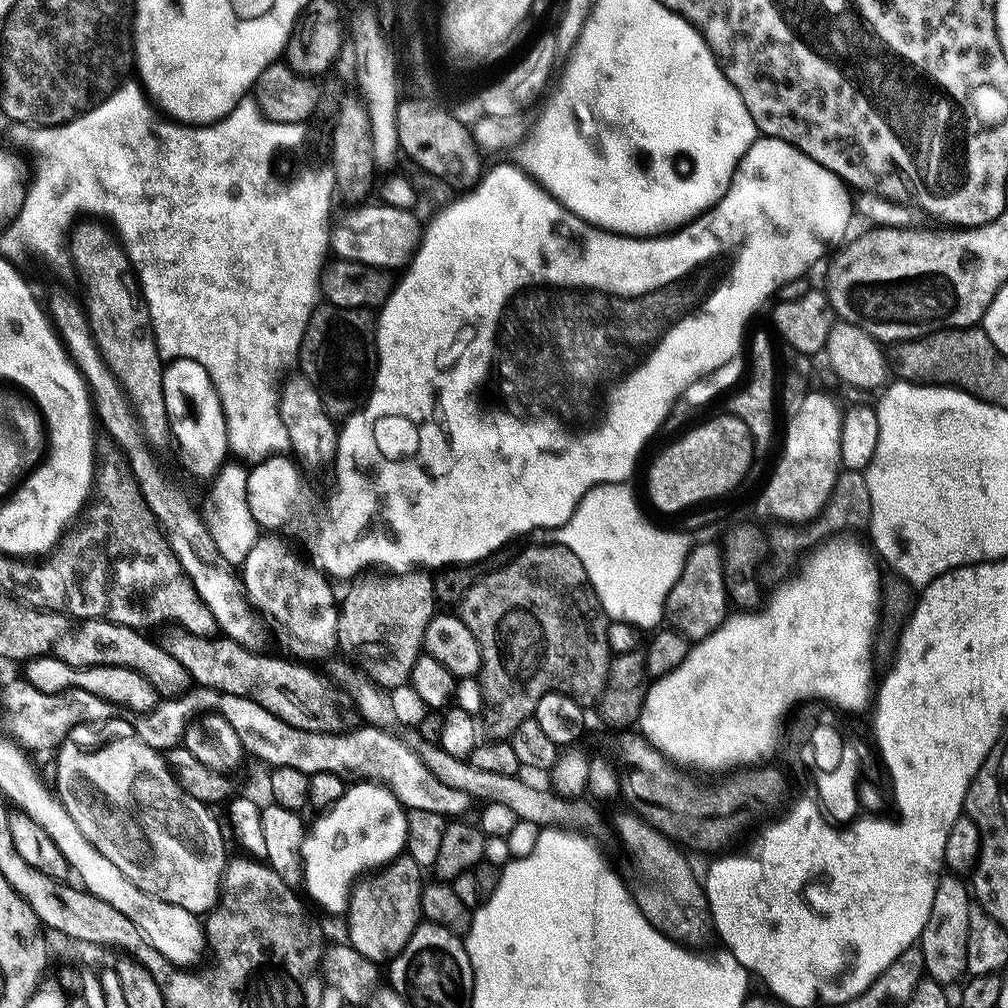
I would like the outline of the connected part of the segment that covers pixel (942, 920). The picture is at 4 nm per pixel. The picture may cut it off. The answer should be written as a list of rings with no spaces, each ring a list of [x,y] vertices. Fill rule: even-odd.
[[[956,874],[941,875],[936,881],[934,902],[930,906],[929,917],[922,926],[918,947],[924,959],[924,971],[927,979],[936,980],[945,986],[951,986],[956,979],[965,975],[964,937],[968,930],[970,911],[970,892]],[[961,975],[961,976],[960,976]],[[960,976],[960,977],[959,977]]]

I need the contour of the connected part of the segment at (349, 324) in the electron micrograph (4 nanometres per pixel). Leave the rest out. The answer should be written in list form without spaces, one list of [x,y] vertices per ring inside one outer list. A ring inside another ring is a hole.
[[[320,306],[312,314],[312,322],[308,325],[300,347],[299,363],[304,364],[303,375],[309,377],[315,384],[324,403],[324,409],[333,418],[351,417],[360,411],[364,401],[368,399],[368,393],[374,383],[374,369],[378,359],[376,354],[376,321],[377,317],[367,308]]]

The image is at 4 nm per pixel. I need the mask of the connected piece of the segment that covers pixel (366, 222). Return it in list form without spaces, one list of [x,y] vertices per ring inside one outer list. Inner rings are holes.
[[[381,202],[367,204],[353,207],[356,208],[353,212],[346,213],[340,221],[337,219],[331,225],[331,251],[339,259],[353,260],[366,265],[368,268],[403,269],[408,261],[416,255],[417,248],[420,247],[422,224],[416,221],[416,212],[398,209]],[[364,206],[365,208],[360,208]]]

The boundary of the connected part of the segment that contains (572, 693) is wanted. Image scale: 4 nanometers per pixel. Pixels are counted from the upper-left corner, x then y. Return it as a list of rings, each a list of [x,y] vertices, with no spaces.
[[[551,542],[540,544],[537,548],[528,548],[525,552],[520,552],[513,558],[509,564],[504,564],[501,568],[496,568],[493,572],[485,571],[480,579],[474,582],[474,586],[470,586],[470,590],[466,590],[466,594],[460,599],[458,605],[458,615],[462,622],[466,622],[466,626],[470,626],[470,634],[474,634],[480,643],[482,650],[483,666],[480,668],[479,682],[481,686],[481,694],[484,696],[484,704],[482,711],[482,720],[493,737],[511,738],[514,730],[518,730],[518,726],[522,726],[522,722],[533,719],[536,715],[536,707],[538,706],[538,698],[544,697],[545,694],[551,692],[561,692],[570,698],[574,698],[574,702],[585,706],[595,705],[600,699],[600,695],[604,692],[604,687],[608,681],[608,671],[612,665],[613,653],[610,650],[610,642],[606,642],[606,630],[610,623],[608,616],[600,609],[600,603],[596,597],[596,592],[592,589],[592,585],[588,582],[588,575],[582,566],[582,562],[578,562],[578,558],[574,558],[572,552],[567,552],[565,548],[559,547]]]

